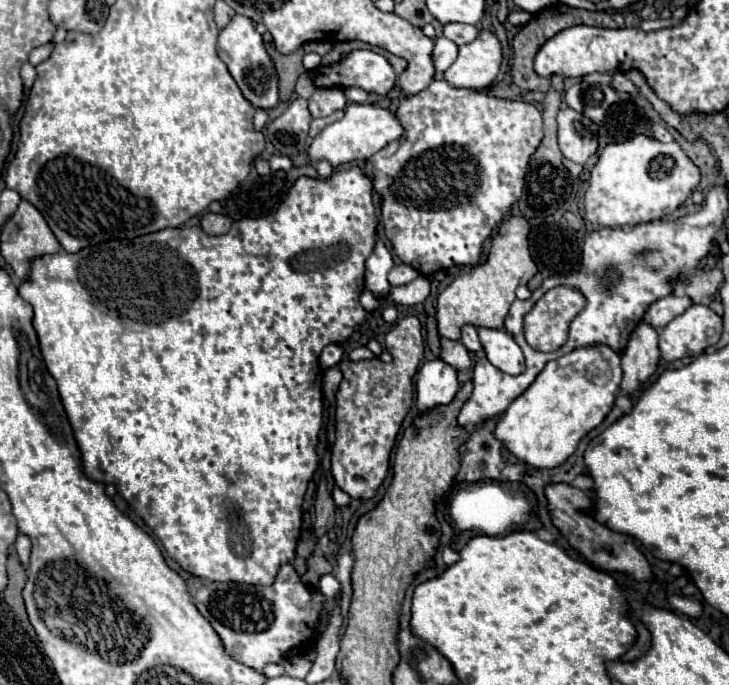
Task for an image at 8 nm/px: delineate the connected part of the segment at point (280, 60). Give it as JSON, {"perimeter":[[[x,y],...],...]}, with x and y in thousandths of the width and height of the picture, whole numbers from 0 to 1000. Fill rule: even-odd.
{"perimeter":[[[362,48],[359,54],[362,54],[365,74],[368,74],[368,80],[373,83],[376,98],[379,98],[384,147],[392,150],[392,147],[401,142],[401,136],[403,136],[403,124],[406,124],[409,109],[417,104],[417,98],[414,98],[417,72],[409,72],[403,80],[387,80],[387,77],[381,77],[381,74],[376,72],[376,66],[373,66],[373,51],[370,51],[370,48]]]}

